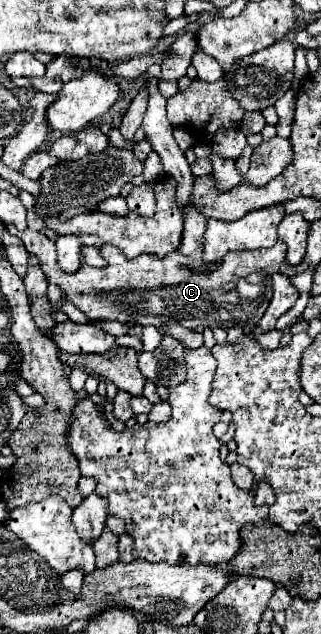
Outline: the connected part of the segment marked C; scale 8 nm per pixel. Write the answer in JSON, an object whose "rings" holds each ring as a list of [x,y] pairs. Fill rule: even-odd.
{"rings":[[[26,229],[22,233],[18,233],[18,237],[22,239],[26,251],[30,255],[38,255],[40,259],[40,265],[44,267],[44,273],[48,277],[50,283],[56,283],[68,301],[72,301],[80,311],[84,311],[92,321],[120,321],[120,323],[134,323],[134,325],[154,325],[154,327],[160,327],[160,325],[184,325],[186,329],[196,329],[196,327],[210,327],[210,329],[216,329],[216,327],[222,327],[222,329],[230,329],[230,327],[254,327],[258,325],[260,317],[264,315],[262,311],[266,309],[268,305],[268,299],[272,297],[272,291],[270,291],[270,281],[264,281],[268,279],[272,273],[276,273],[280,269],[280,263],[284,261],[284,255],[286,255],[286,245],[282,241],[278,241],[274,247],[270,249],[256,249],[256,251],[244,251],[244,253],[232,253],[232,255],[224,255],[220,265],[216,267],[216,271],[208,271],[208,265],[204,265],[202,259],[190,259],[182,253],[170,253],[168,257],[164,259],[158,259],[154,255],[140,255],[136,259],[126,259],[122,251],[116,251],[116,261],[112,257],[112,245],[102,245],[100,247],[100,253],[102,257],[108,261],[108,267],[104,269],[96,269],[96,267],[88,267],[88,265],[82,265],[80,271],[76,271],[74,275],[66,275],[58,263],[56,263],[56,247],[54,247],[54,241],[50,241],[44,233],[40,231],[34,231],[34,229]],[[236,279],[246,279],[250,283],[260,283],[266,287],[264,293],[262,293],[262,307],[260,311],[254,309],[254,305],[246,299],[242,301],[238,291],[236,291]]]}

